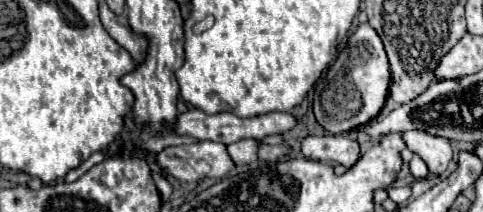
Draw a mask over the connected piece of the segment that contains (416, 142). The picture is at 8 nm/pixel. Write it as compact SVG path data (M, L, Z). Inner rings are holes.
M404 131L402 139L412 153L418 153L424 159L434 175L444 173L448 163L452 161L452 147L444 137L428 135L426 131Z

